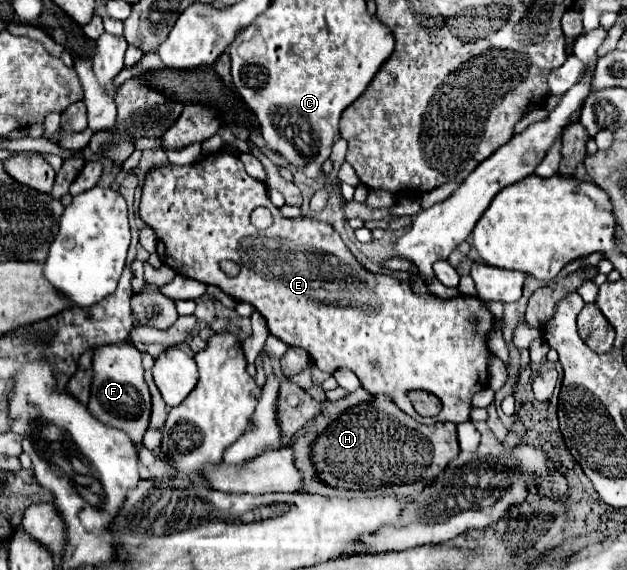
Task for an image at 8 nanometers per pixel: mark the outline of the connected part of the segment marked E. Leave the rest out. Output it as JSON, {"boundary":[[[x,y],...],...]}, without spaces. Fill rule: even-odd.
{"boundary":[[[227,151],[209,153],[199,163],[185,167],[169,163],[151,167],[143,181],[139,217],[155,231],[157,255],[167,267],[205,285],[217,285],[237,301],[251,303],[265,317],[271,335],[291,347],[305,349],[321,371],[333,373],[339,367],[351,369],[371,395],[381,391],[389,393],[397,407],[419,423],[469,421],[473,395],[487,387],[487,333],[493,327],[493,315],[477,297],[419,297],[413,293],[409,281],[363,269],[329,223],[309,215],[295,219],[283,217],[269,201],[265,183],[249,177],[241,159]],[[219,205],[223,217],[229,217],[229,227],[223,227],[223,219],[219,219]],[[255,207],[267,207],[273,213],[275,221],[269,229],[259,231],[251,225],[249,215]],[[221,259],[235,261],[241,267],[239,275],[227,277],[219,269]],[[411,389],[423,389],[437,395],[443,403],[439,417],[425,419],[415,413],[405,395]]]}

